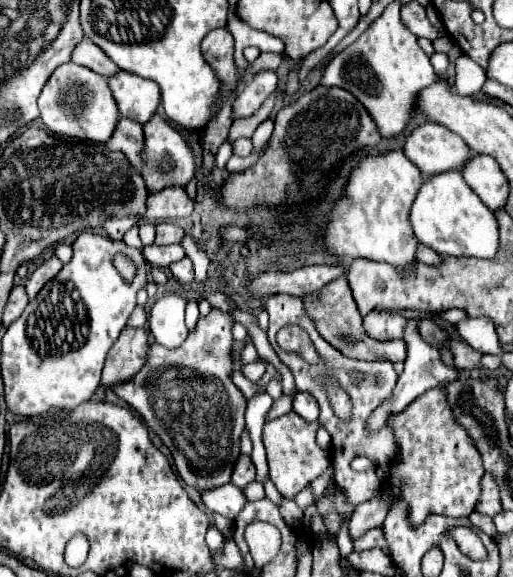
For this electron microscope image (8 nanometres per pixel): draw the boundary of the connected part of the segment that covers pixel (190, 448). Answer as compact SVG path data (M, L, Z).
M213 308L209 316L199 318L197 330L191 332L179 348L169 350L163 348L161 344L153 344L149 348L149 358L143 370L133 380L113 388L133 410L137 410L137 414L145 420L145 424L151 430L155 430L155 434L163 434L159 438L169 448L181 480L199 492L205 492L209 488L219 488L231 482L233 464L237 462L239 456L239 440L245 430L243 414L245 414L247 400L241 394L241 390L237 390L237 386L231 382L233 324L235 320L231 318L231 314Z

